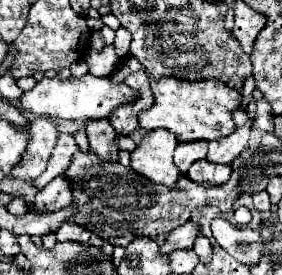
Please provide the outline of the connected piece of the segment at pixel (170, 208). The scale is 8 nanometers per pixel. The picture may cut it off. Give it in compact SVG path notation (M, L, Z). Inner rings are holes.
M253 129L250 134L249 144L247 151L244 151L240 157L235 159L232 163L231 180L227 184L221 184L221 186L211 186L211 184L197 184L193 180L189 180L187 176L181 176L181 180L177 180L177 184L173 188L169 186L161 186L161 184L155 184L151 180L147 180L145 176L133 172L131 168L123 168L119 162L117 164L105 164L105 160L97 160L97 154L89 148L89 150L77 150L73 154L73 160L69 164L69 168L65 168L63 176L71 182L71 192L73 192L73 204L77 204L77 216L73 216L73 220L67 220L71 224L77 224L77 226L83 226L83 228L89 228L91 232L95 232L101 240L113 244L113 246L127 246L133 236L149 236L151 240L155 240L157 244L163 244L169 236L171 230L175 230L177 226L185 224L193 212L193 208L201 208L201 206L217 206L221 212L229 212L233 208L233 202L239 198L239 180L237 180L237 168L239 162L245 159L245 156L252 156L253 152L258 146L254 145L254 141L260 141L263 135L263 131L259 129Z

